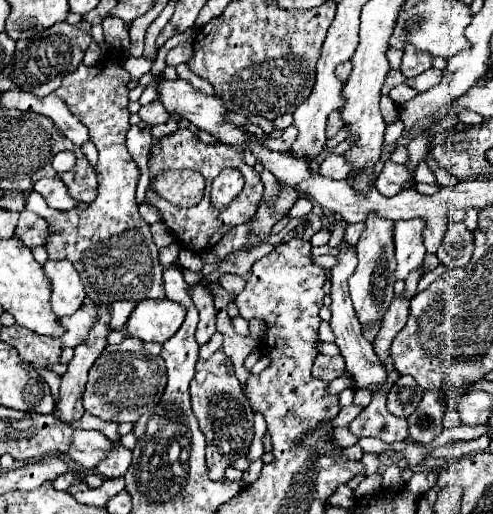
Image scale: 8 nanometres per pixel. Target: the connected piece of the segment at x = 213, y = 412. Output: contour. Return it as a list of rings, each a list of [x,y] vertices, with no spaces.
[[[217,350],[209,360],[197,362],[195,378],[191,380],[191,406],[199,428],[207,438],[207,472],[211,480],[223,480],[231,460],[249,452],[253,440],[253,410],[243,394],[243,388],[233,372],[233,362],[223,350]]]

